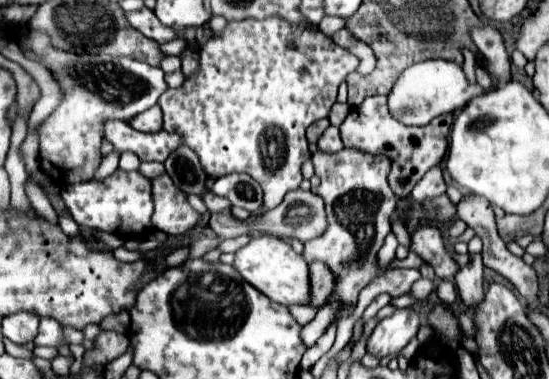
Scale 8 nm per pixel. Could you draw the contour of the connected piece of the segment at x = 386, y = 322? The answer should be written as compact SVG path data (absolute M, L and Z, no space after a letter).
M401 308L395 310L389 318L383 318L373 334L367 340L367 350L379 358L399 352L409 344L411 338L417 336L417 330L421 326L419 310L415 308Z

